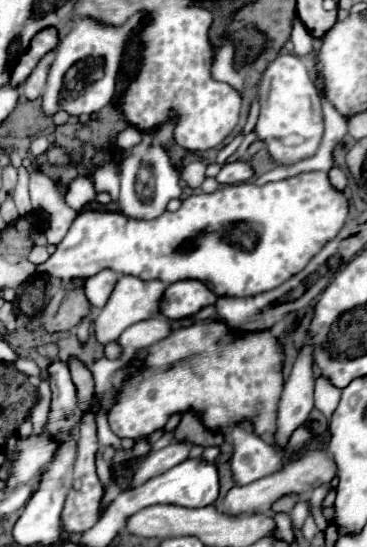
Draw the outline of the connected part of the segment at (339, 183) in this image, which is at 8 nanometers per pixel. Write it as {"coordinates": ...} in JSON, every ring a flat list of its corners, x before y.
{"coordinates":[[333,167,333,169,329,171,329,183,331,183,331,187,335,187,337,191,343,191,345,185,347,185,347,177,345,177,345,173,343,173,339,167]]}

